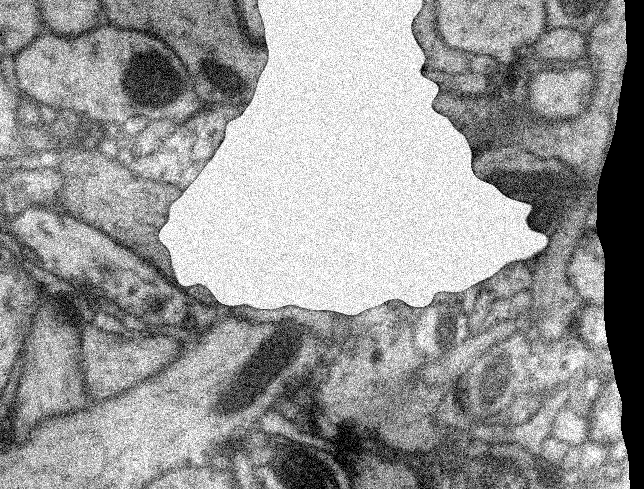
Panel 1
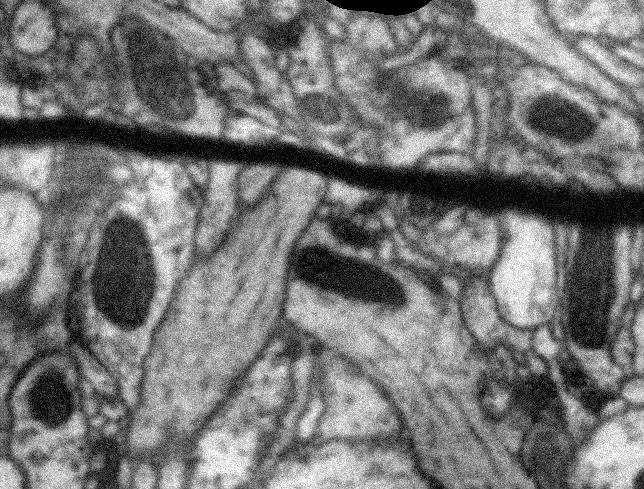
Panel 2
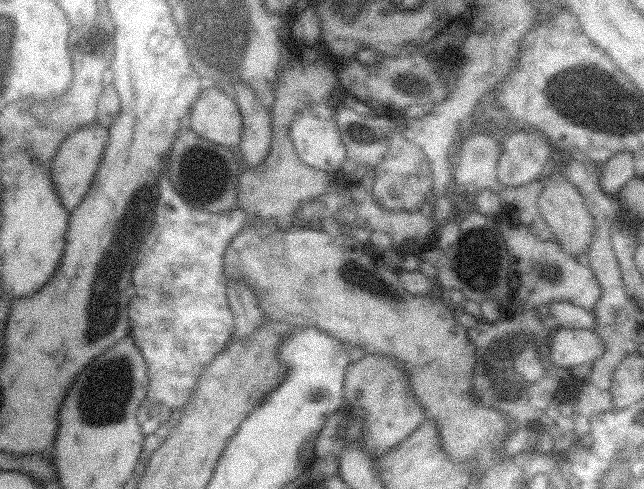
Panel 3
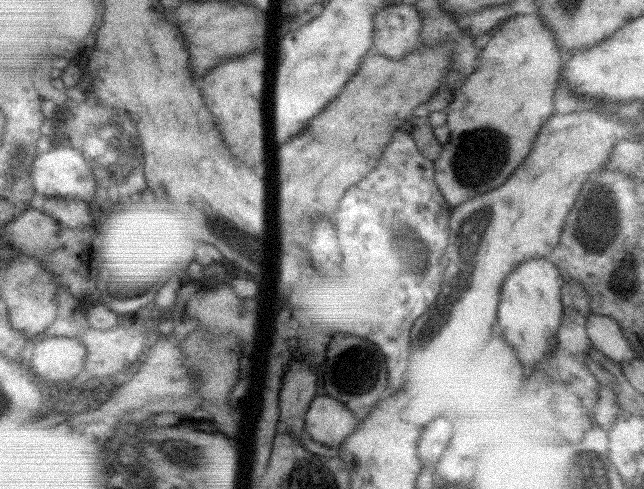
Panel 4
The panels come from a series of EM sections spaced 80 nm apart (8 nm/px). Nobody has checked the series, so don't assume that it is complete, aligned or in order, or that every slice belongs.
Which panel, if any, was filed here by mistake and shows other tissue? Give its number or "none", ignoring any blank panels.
none

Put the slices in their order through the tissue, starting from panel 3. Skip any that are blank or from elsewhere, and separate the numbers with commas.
3, 4, 1, 2

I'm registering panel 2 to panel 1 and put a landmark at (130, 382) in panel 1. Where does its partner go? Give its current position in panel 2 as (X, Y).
(374, 380)

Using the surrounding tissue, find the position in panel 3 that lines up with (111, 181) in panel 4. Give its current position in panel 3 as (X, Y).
(514, 341)

